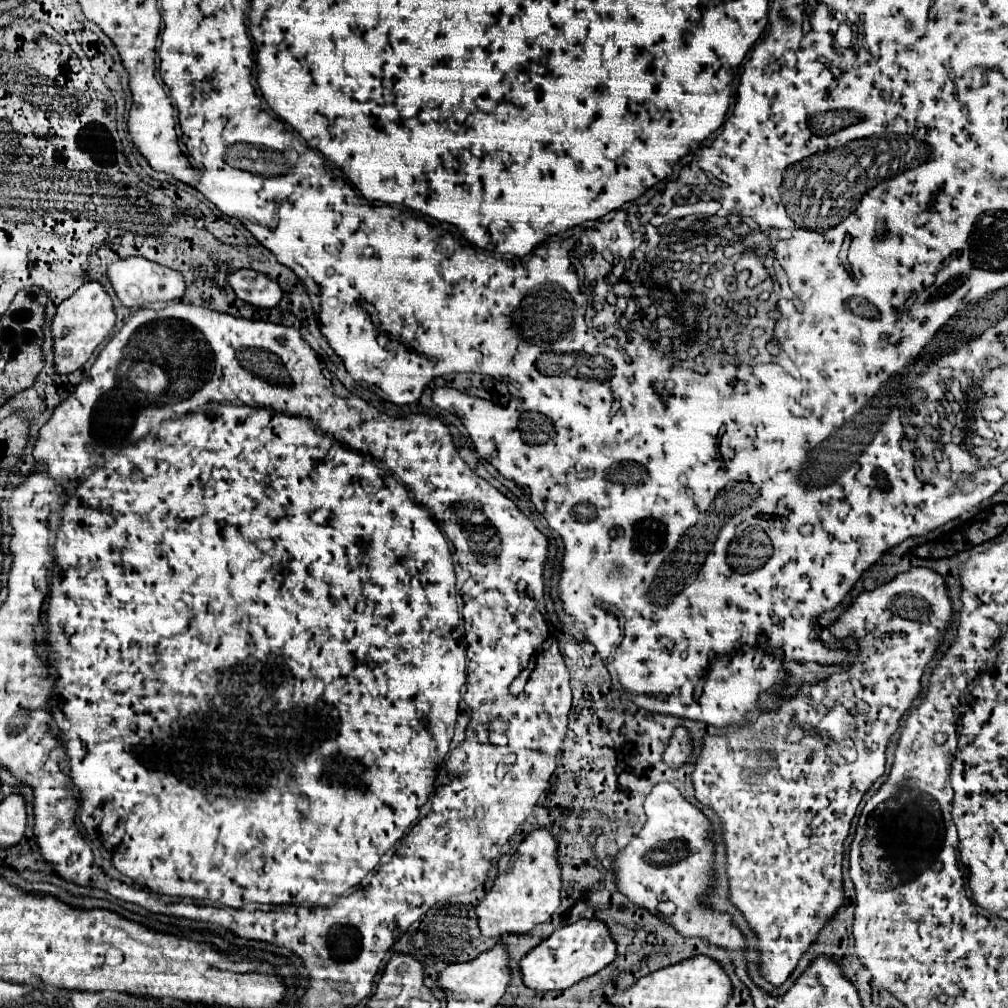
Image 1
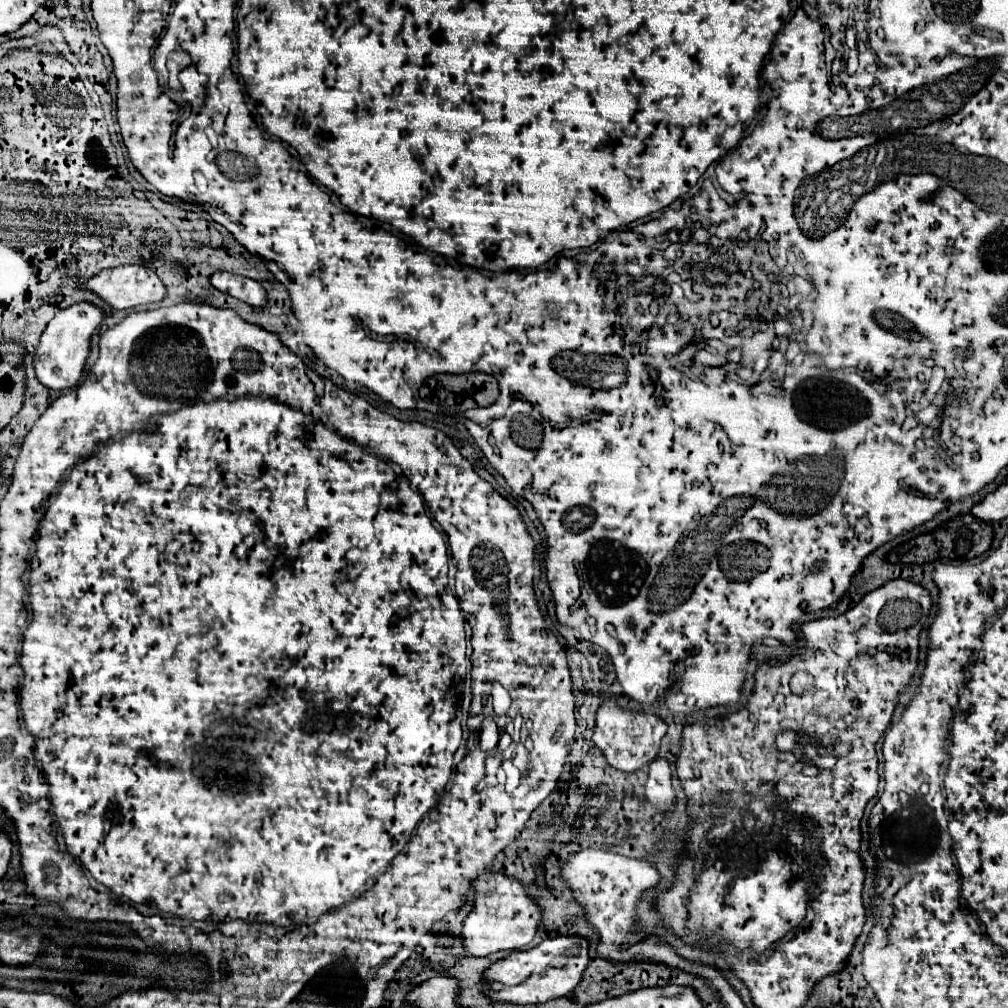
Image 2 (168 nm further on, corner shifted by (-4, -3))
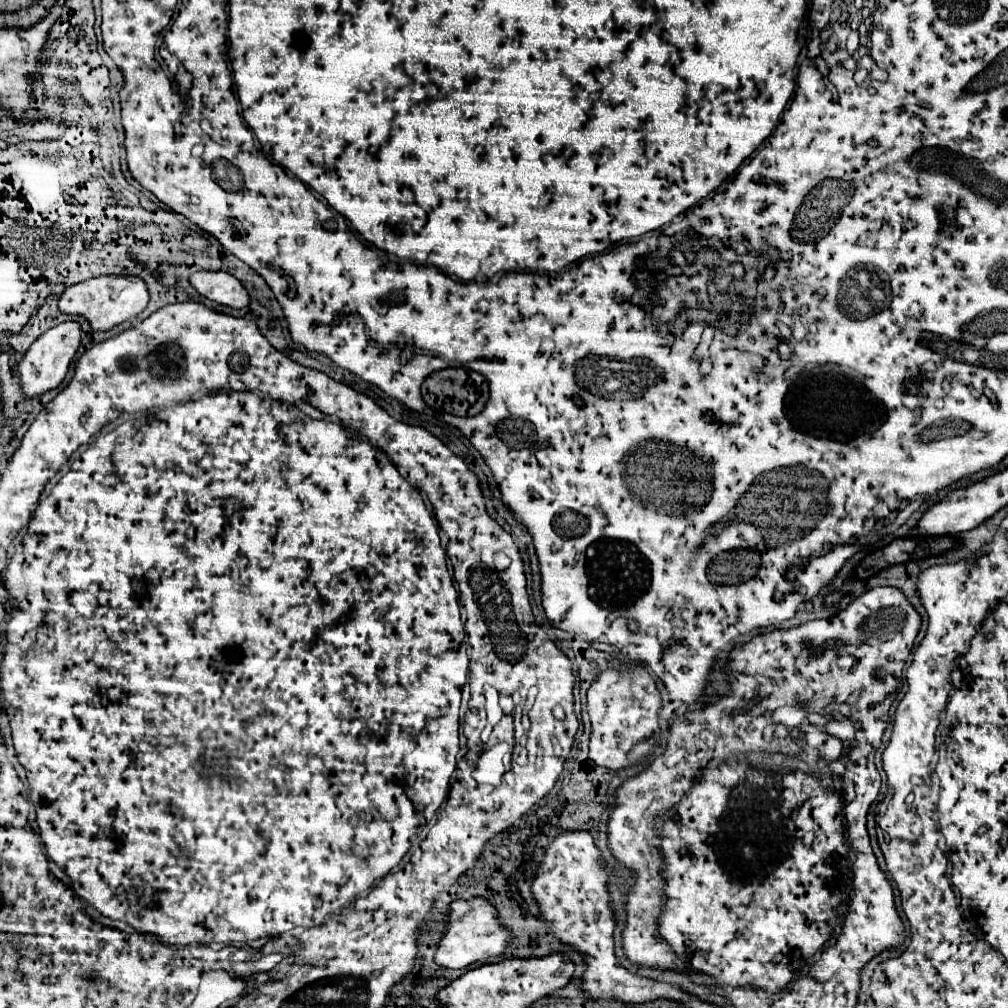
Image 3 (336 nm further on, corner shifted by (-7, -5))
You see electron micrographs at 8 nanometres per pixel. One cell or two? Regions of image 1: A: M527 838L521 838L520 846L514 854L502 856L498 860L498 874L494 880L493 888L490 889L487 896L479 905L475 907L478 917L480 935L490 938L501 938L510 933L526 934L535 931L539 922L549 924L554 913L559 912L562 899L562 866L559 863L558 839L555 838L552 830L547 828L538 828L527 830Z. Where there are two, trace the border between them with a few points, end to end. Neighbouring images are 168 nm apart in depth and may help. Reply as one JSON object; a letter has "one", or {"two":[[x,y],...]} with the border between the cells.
{"A":"one"}

